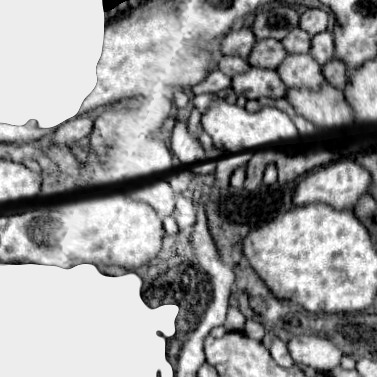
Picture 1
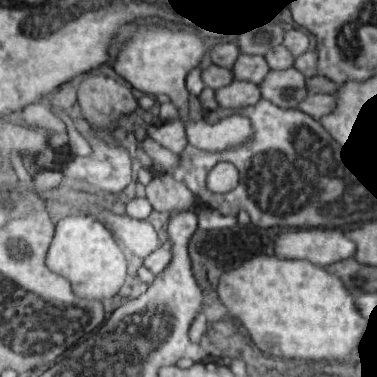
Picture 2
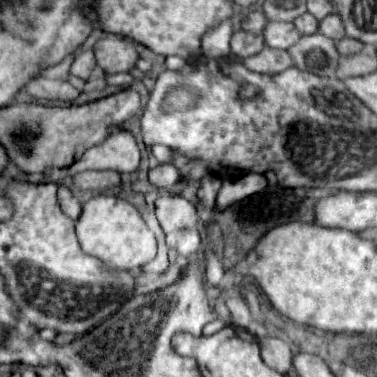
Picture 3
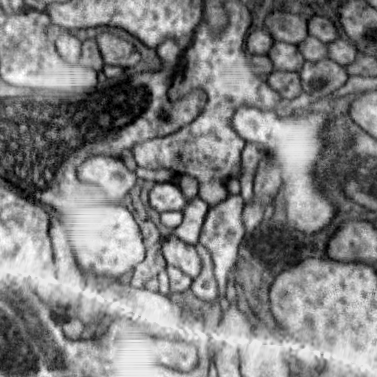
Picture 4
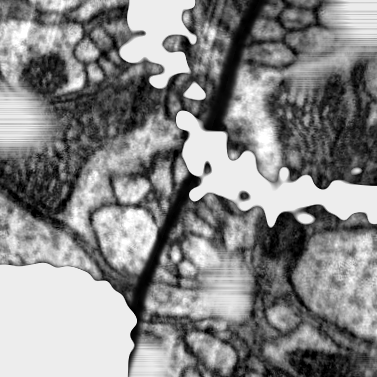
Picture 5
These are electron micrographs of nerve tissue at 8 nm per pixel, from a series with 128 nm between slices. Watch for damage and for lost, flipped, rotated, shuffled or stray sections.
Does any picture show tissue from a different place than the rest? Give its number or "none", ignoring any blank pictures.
none

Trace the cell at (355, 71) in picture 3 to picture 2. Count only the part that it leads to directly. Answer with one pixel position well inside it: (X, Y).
(317, 105)

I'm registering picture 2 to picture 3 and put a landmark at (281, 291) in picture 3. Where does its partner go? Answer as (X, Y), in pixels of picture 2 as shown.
(262, 325)

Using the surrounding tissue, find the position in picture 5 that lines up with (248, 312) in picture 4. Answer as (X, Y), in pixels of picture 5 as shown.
(253, 292)

